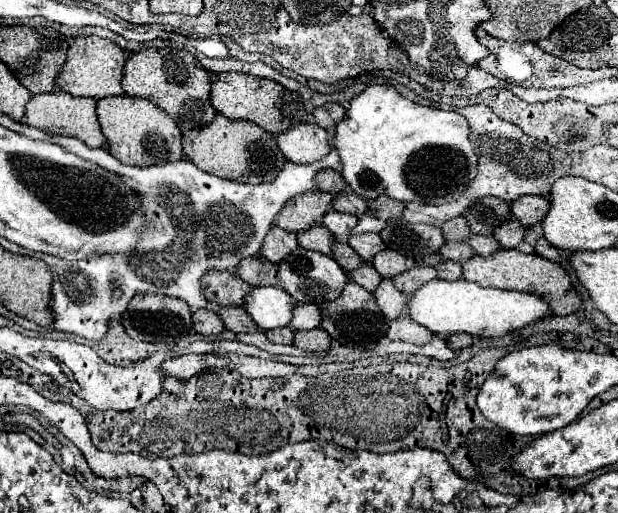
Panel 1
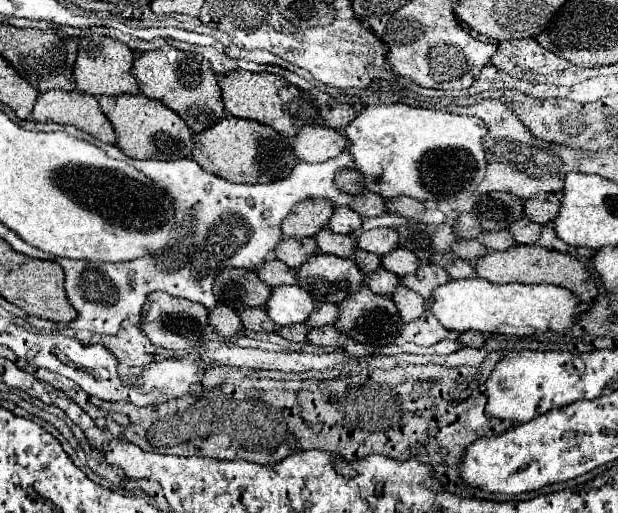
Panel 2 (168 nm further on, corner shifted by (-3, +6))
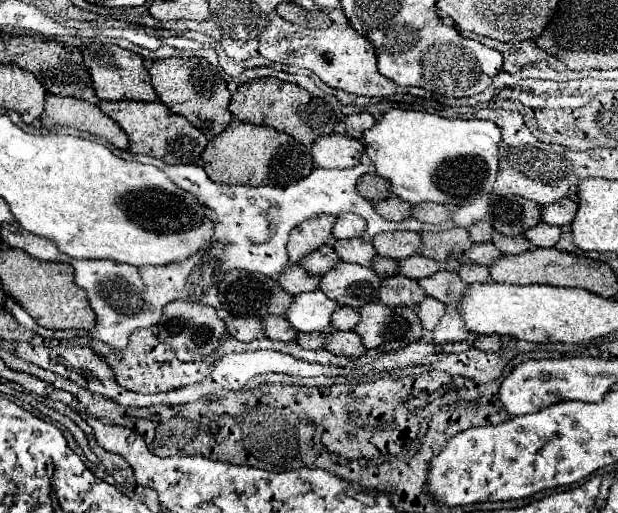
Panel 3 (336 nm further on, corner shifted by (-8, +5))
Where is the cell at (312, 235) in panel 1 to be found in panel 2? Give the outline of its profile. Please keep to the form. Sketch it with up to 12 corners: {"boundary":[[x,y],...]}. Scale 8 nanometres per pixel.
{"boundary":[[322,228],[320,252],[348,258],[356,246],[352,236]]}

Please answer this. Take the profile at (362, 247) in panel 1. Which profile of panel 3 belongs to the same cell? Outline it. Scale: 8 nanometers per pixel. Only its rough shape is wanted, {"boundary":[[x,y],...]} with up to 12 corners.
{"boundary":[[381,233],[373,239],[379,255],[405,259],[419,253],[421,235]]}

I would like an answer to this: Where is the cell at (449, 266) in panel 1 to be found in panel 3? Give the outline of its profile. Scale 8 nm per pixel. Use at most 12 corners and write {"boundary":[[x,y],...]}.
{"boundary":[[461,265],[459,277],[471,283],[487,283],[489,267]]}

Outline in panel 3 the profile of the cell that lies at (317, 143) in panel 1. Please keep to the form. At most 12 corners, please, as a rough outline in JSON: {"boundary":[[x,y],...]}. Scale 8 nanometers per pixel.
{"boundary":[[331,133],[311,145],[323,169],[359,165],[365,145]]}

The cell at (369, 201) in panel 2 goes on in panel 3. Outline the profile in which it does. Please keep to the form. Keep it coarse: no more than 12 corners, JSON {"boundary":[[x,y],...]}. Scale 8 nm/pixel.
{"boundary":[[399,197],[375,203],[377,213],[389,221],[413,215],[413,205]]}

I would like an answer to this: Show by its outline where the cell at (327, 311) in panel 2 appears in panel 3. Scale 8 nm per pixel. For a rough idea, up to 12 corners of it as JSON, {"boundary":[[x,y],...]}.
{"boundary":[[337,307],[333,329],[353,331],[359,323],[359,311]]}

